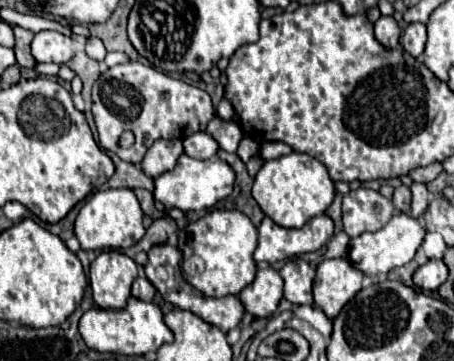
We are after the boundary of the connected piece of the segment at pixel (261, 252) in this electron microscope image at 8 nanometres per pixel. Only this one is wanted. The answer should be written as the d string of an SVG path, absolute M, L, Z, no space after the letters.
M327 214L311 218L303 228L283 228L265 216L259 226L259 242L253 256L257 264L275 264L279 260L323 248L331 234L333 220Z

